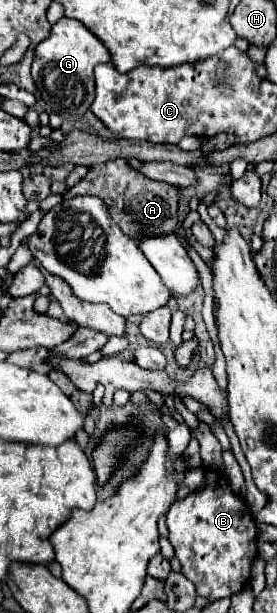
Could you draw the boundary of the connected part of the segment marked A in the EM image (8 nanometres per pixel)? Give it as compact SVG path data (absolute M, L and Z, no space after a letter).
M111 160L105 164L91 166L87 176L79 184L69 188L63 198L67 196L67 200L71 200L87 194L103 198L109 206L115 224L121 226L129 238L139 242L141 238L175 234L175 228L179 224L179 192L179 186L145 178L139 170L131 168L127 160Z

